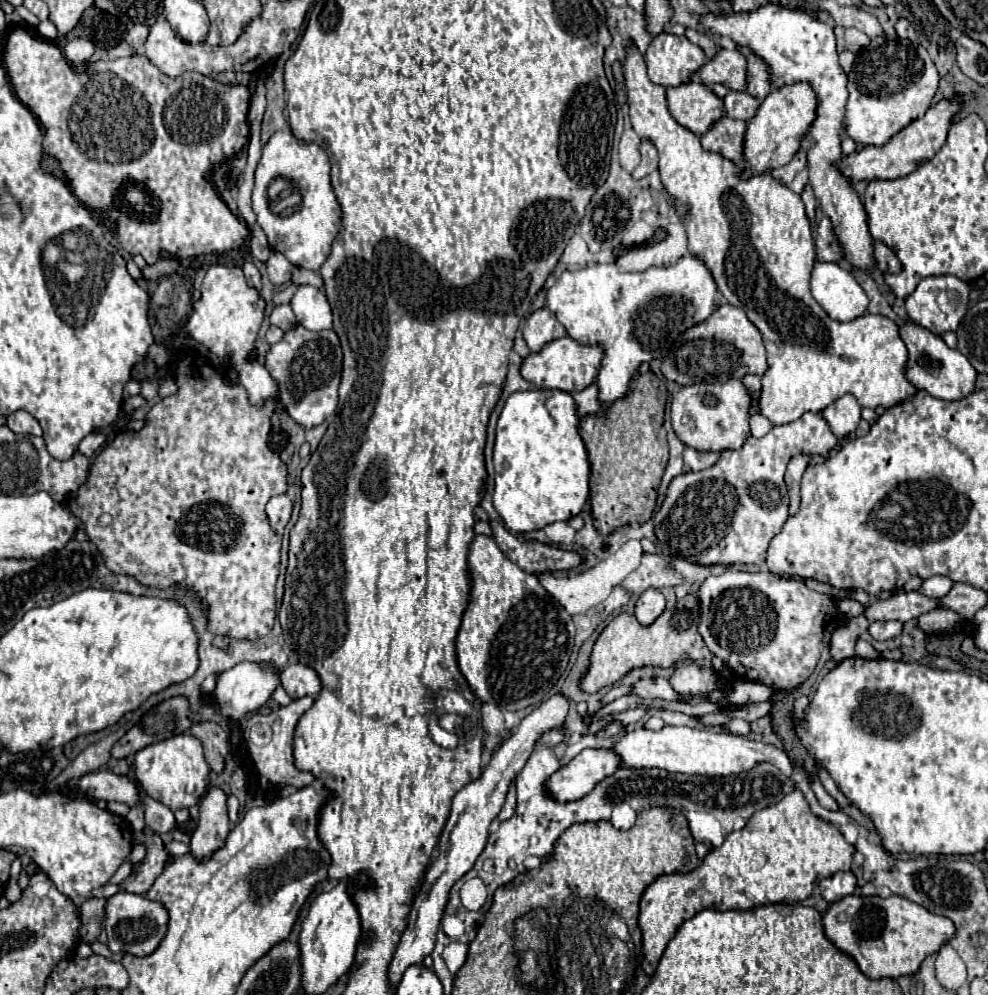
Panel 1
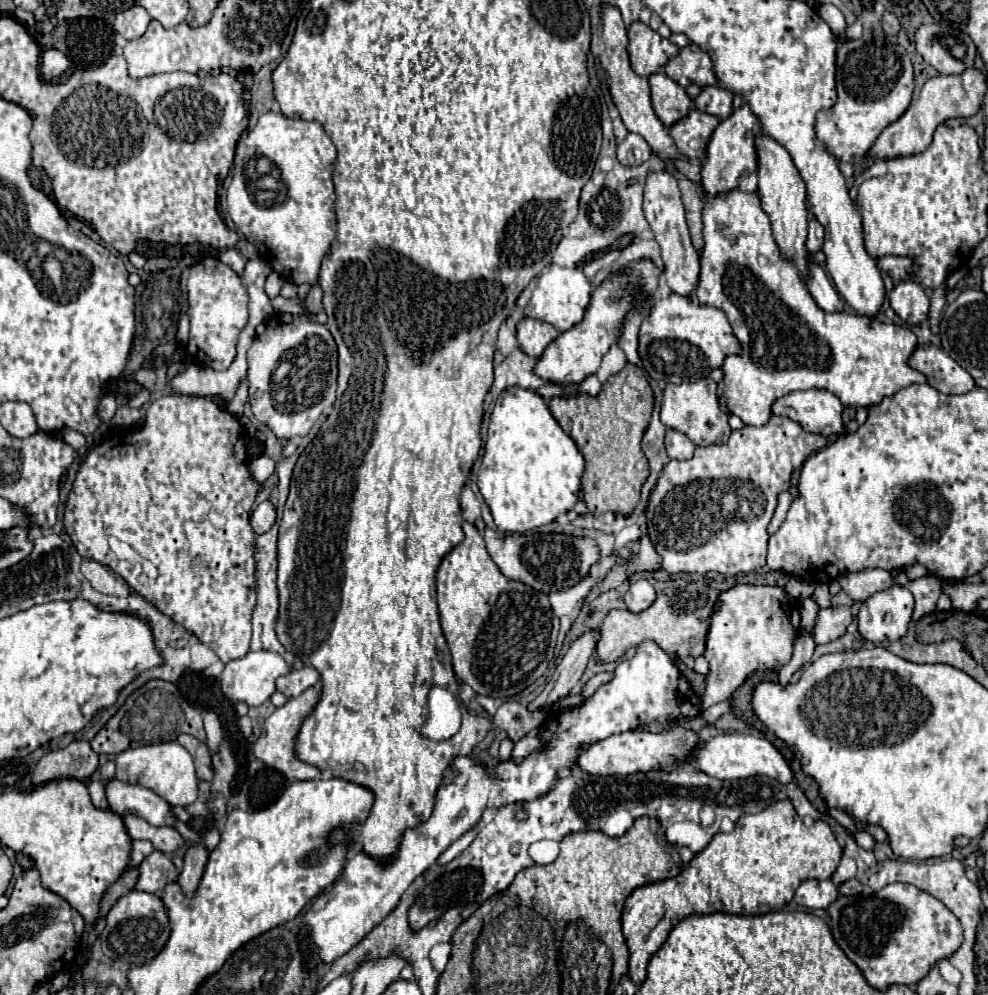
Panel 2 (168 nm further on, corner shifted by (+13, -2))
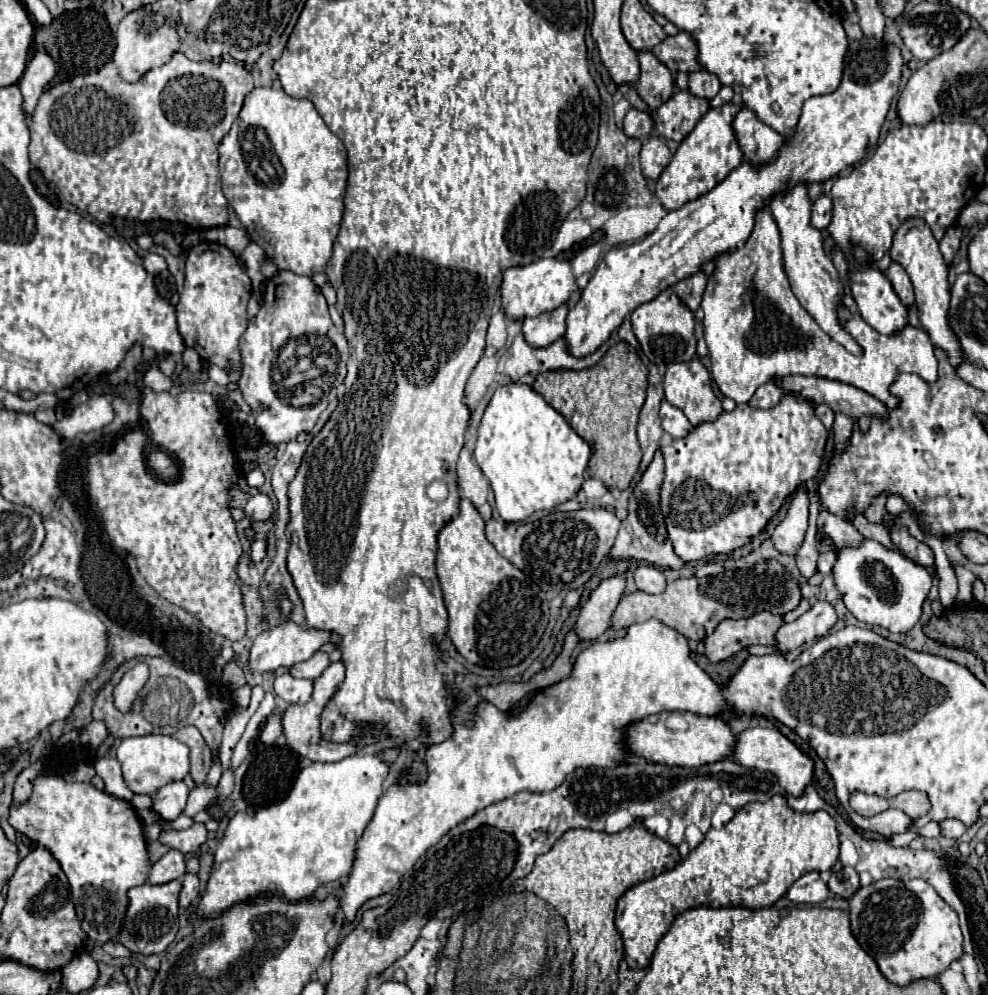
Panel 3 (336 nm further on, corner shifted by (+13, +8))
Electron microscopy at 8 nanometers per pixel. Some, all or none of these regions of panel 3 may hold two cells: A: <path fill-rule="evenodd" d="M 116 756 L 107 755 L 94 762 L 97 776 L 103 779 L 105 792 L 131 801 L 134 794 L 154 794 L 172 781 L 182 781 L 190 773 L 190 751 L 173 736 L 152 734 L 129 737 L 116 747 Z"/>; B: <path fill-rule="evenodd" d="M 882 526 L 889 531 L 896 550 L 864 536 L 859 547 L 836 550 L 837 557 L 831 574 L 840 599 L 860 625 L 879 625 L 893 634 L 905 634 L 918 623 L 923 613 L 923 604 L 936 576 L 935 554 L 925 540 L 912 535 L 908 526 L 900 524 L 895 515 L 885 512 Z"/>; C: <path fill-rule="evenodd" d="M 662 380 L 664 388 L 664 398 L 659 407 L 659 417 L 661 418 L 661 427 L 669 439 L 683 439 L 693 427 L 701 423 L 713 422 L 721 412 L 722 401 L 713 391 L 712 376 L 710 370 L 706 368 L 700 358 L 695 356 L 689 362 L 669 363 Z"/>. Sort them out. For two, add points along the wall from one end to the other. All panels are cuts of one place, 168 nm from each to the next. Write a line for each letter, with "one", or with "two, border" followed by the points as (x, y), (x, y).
A: two, border (116, 756), (122, 779), (133, 794)
B: two, border (897, 549), (900, 554), (924, 567), (933, 576)
C: two, border (664, 398), (674, 404), (693, 426)

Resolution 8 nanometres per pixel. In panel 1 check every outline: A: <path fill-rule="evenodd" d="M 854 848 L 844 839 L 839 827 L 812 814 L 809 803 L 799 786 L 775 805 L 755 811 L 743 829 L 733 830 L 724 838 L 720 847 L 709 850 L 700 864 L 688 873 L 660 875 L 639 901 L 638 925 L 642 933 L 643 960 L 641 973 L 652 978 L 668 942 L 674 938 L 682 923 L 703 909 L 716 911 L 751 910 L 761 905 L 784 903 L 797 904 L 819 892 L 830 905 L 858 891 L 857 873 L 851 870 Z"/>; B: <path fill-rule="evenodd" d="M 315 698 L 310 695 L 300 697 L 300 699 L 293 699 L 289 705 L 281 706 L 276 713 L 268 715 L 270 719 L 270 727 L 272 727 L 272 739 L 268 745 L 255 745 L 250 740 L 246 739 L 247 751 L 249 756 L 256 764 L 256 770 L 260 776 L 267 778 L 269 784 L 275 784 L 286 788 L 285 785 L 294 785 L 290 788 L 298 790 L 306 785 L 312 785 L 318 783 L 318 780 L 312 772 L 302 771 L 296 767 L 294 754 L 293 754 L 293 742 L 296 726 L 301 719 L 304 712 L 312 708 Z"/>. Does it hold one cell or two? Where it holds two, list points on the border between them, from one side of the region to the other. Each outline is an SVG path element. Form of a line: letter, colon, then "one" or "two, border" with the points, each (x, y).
A: two, border (851, 870), (838, 871), (827, 876), (818, 884), (817, 890)
B: one

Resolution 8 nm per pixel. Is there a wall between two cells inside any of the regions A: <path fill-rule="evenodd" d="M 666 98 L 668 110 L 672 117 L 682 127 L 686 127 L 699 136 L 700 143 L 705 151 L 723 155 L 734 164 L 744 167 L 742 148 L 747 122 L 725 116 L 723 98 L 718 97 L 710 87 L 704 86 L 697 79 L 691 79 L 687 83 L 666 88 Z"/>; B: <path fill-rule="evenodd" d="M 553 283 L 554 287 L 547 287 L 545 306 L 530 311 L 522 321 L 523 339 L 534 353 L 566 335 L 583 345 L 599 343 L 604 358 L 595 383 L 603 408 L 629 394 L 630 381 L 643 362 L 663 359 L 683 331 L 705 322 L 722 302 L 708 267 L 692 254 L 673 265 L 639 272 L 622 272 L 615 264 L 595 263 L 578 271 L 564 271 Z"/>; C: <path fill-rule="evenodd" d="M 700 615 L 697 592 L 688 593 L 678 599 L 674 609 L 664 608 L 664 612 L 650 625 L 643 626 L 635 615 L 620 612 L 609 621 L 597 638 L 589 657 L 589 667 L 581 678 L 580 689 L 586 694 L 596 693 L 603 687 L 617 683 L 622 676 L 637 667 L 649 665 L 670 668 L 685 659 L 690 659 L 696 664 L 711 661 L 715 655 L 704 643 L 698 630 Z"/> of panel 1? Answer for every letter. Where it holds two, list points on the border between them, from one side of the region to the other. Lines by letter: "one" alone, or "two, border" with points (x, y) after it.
A: two, border (724, 116), (720, 116), (699, 136)
B: two, border (546, 305), (564, 327), (567, 334)
C: one

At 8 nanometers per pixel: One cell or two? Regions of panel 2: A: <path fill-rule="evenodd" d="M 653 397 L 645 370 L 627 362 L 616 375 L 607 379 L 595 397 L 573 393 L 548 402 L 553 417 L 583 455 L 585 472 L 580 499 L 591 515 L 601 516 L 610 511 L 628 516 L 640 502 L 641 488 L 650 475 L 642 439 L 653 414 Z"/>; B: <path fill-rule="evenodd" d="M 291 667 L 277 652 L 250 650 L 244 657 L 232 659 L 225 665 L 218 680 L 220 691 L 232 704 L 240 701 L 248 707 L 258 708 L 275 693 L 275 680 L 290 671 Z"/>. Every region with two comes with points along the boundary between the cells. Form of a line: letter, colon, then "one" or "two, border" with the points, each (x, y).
A: one
B: one

